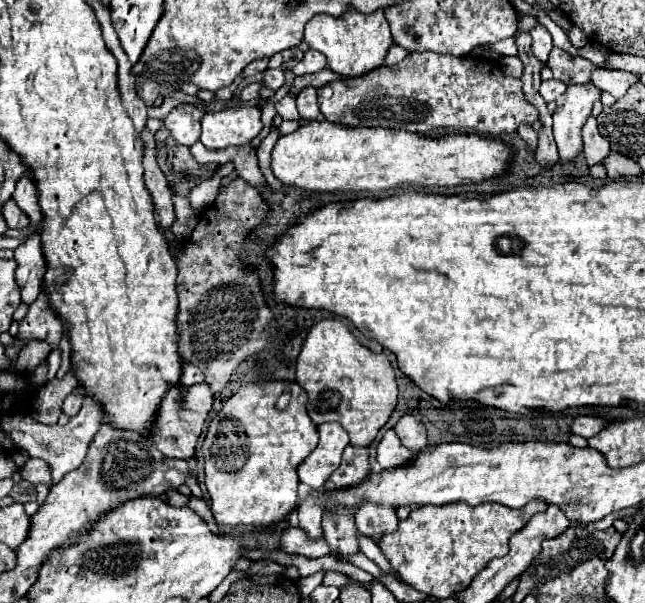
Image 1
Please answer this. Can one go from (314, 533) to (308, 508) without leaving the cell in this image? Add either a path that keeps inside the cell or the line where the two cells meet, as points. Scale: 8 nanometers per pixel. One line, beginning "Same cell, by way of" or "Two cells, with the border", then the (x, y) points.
Same cell, by way of (306, 521)

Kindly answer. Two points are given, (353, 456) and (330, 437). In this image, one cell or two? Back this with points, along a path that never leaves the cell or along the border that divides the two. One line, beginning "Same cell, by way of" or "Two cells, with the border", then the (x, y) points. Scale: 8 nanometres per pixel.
Two cells, with the border (322, 490), (324, 484), (327, 484), (330, 476), (340, 466), (342, 454), (349, 443)

